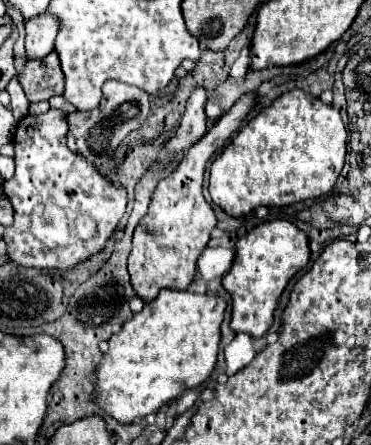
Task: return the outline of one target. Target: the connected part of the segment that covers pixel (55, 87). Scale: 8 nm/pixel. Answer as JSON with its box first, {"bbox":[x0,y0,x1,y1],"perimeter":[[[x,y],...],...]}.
{"bbox":[20,52,64,102],"perimeter":[[[52,52],[44,60],[28,60],[20,74],[20,84],[30,102],[50,100],[64,92],[64,74],[58,56]]]}

